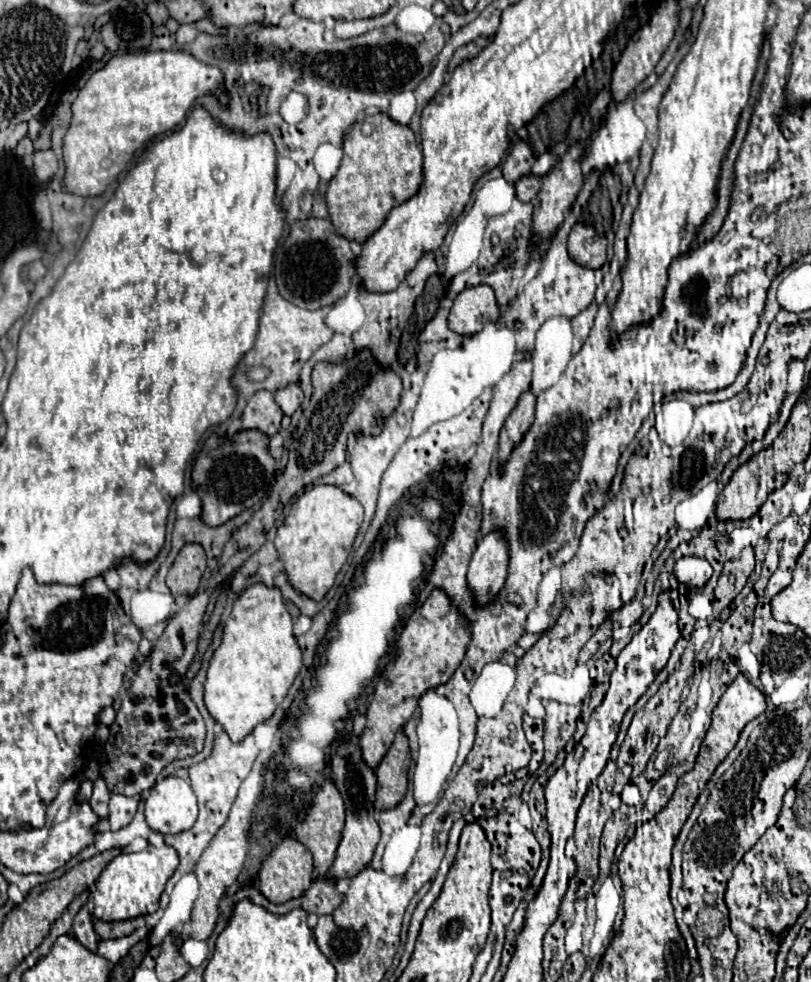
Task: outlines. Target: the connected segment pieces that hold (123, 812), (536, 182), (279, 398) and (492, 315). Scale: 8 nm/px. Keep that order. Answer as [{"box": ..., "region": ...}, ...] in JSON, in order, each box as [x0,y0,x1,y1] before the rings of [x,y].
[{"box":[108,795,140,831],"region":[[[112,795],[110,797],[108,821],[110,821],[112,831],[118,831],[132,821],[132,817],[138,809],[138,803],[140,803],[138,797],[126,797],[126,795]]]},{"box":[516,175,540,203],"region":[[[526,175],[524,179],[520,179],[520,183],[516,183],[516,197],[524,203],[530,203],[538,197],[538,191],[540,191],[540,177],[536,175]]]},{"box":[274,383,304,415],"region":[[[294,383],[294,385],[288,385],[286,389],[276,391],[274,397],[276,397],[276,403],[280,405],[280,409],[282,409],[284,415],[294,415],[294,411],[302,405],[304,393],[298,387],[298,383]]]},{"box":[448,285,500,335],"region":[[[478,285],[468,287],[468,291],[462,291],[454,299],[448,325],[460,335],[474,335],[482,331],[486,323],[498,321],[498,317],[500,309],[494,289],[490,285]]]}]

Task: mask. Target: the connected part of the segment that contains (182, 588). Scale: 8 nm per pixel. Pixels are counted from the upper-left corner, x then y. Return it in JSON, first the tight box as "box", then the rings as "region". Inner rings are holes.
{"box":[166,543,206,597],"region":[[[190,543],[184,545],[178,553],[174,565],[168,571],[166,585],[170,587],[172,595],[188,595],[192,597],[198,591],[200,577],[206,569],[206,553],[200,545]]]}

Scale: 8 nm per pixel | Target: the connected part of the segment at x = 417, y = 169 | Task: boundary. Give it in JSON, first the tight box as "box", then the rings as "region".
{"box":[326,113,424,243],"region":[[[384,113],[360,119],[344,137],[344,159],[326,193],[326,205],[338,235],[364,243],[386,221],[388,213],[420,191],[424,181],[422,151],[410,127],[394,123]]]}

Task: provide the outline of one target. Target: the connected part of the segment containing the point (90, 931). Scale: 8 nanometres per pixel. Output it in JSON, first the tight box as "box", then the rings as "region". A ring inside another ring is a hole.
{"box":[72,907,98,951],"region":[[[82,907],[80,913],[76,915],[74,919],[74,925],[72,925],[72,931],[74,931],[74,937],[90,951],[96,951],[98,947],[98,935],[94,931],[94,923],[92,923],[92,913],[88,907]]]}

